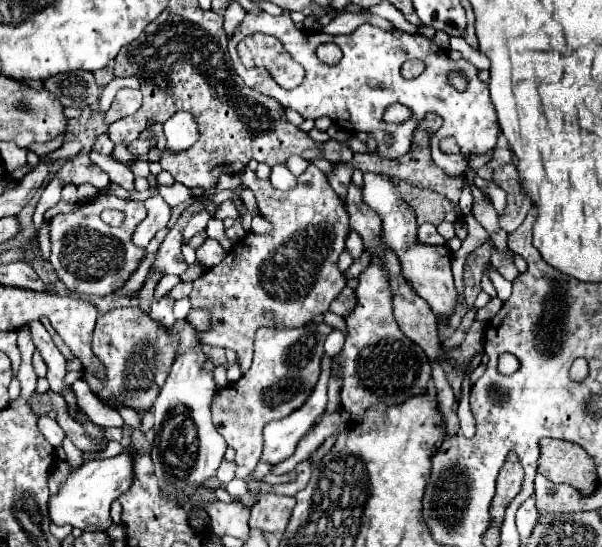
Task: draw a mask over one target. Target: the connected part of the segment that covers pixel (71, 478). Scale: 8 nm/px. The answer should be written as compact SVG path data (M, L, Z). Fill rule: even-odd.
M126 449L110 459L86 461L80 469L72 471L62 485L60 493L50 499L50 519L56 525L70 523L82 531L106 531L112 525L110 505L120 495L124 495L134 481L134 453L136 449Z

